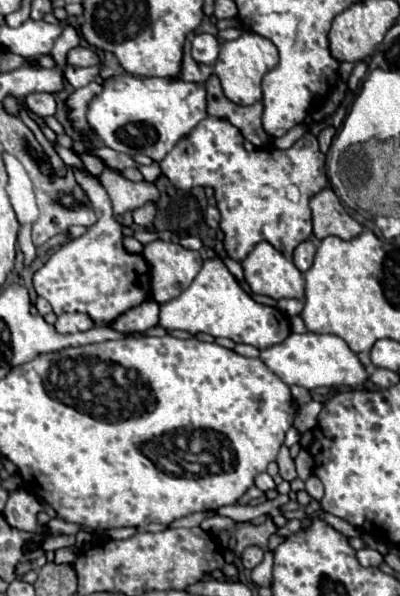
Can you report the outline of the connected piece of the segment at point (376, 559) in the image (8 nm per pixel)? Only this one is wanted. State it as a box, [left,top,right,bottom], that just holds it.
[356,549,384,567]

